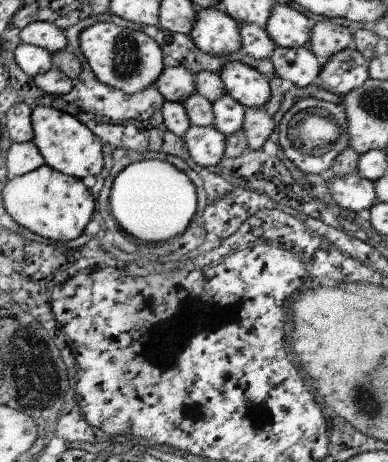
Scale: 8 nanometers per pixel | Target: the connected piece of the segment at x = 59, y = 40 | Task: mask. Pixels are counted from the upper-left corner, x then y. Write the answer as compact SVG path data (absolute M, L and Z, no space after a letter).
M36 21L25 26L19 34L22 43L36 45L51 53L59 52L66 48L68 40L64 36L64 32L57 27L55 23L46 21Z

